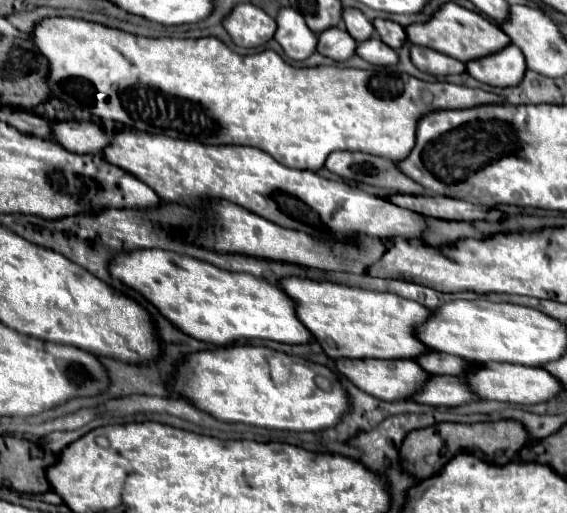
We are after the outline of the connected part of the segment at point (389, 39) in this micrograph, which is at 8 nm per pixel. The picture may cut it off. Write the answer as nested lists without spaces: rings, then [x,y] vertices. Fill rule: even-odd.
[[[375,19],[373,21],[373,27],[379,35],[379,39],[389,45],[391,49],[399,49],[405,41],[407,41],[407,35],[405,35],[405,29],[395,23],[395,21],[385,21],[385,19]]]

